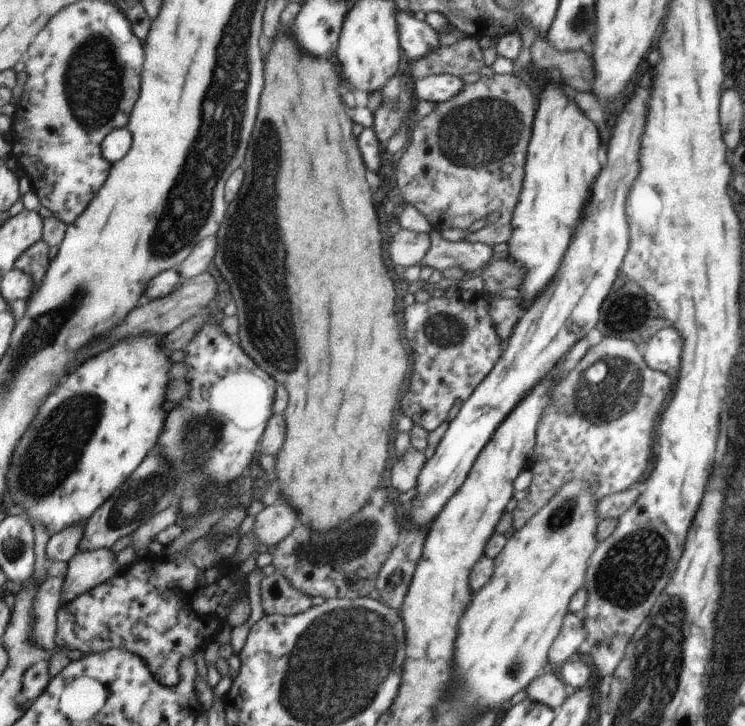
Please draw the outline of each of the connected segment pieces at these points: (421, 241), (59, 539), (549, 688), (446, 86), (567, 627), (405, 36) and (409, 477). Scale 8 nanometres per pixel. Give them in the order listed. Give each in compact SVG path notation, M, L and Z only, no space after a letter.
M401 230L389 242L389 258L393 260L393 264L403 266L403 270L405 270L409 266L417 266L429 252L429 246L431 246L429 234Z
M87 522L77 524L73 528L65 528L65 532L51 536L47 550L45 550L47 564L57 562L57 560L69 564L81 552L81 542L85 538L85 532L87 532Z
M545 670L543 674L537 676L537 680L533 680L529 684L527 700L533 700L533 702L549 706L551 710L557 710L567 700L565 688L567 688L567 684L561 678L553 676L551 672Z
M429 76L421 80L413 80L413 92L419 98L419 102L433 102L443 104L451 98L455 98L465 84L457 76Z
M567 614L561 626L559 636L555 638L553 646L549 648L549 662L551 664L565 664L567 658L579 648L579 644L585 640L585 630L577 614Z
M399 10L397 24L401 30L401 46L405 52L407 62L417 62L423 56L431 54L439 46L439 34L429 28L425 22L415 20L413 16L407 16L403 10Z
M409 448L391 468L391 486L401 494L415 488L415 480L419 480L421 470L425 468L425 458L419 450Z

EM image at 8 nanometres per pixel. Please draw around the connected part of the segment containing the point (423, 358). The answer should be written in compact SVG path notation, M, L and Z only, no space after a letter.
M453 290L441 298L423 304L411 304L405 310L405 340L413 348L413 376L401 410L413 426L431 434L445 418L449 408L459 400L469 400L473 390L489 376L501 358L501 340L489 314L491 296L487 292Z

